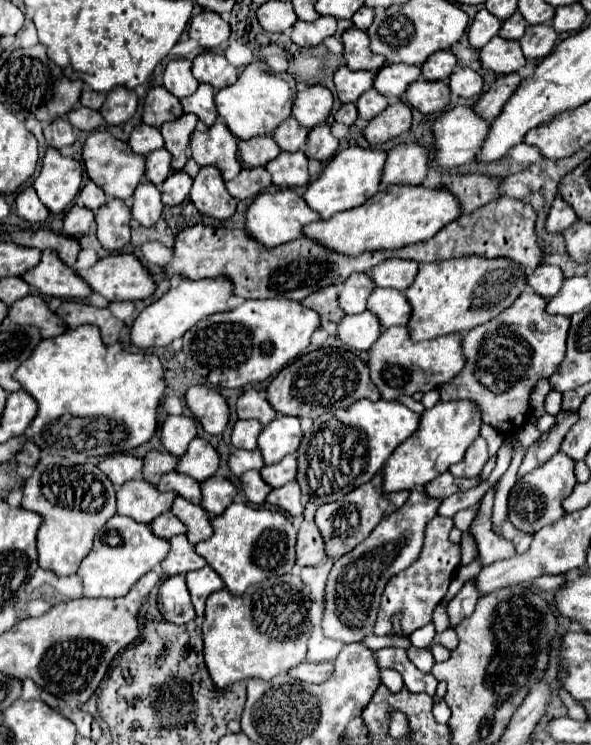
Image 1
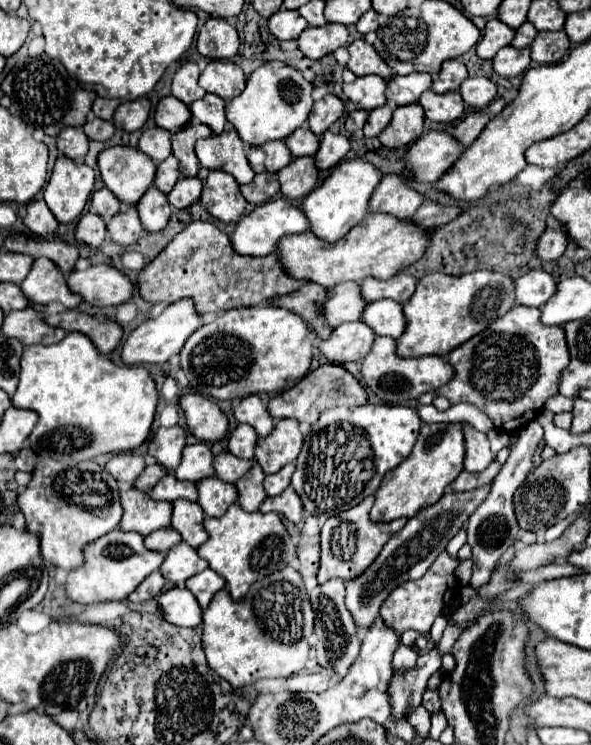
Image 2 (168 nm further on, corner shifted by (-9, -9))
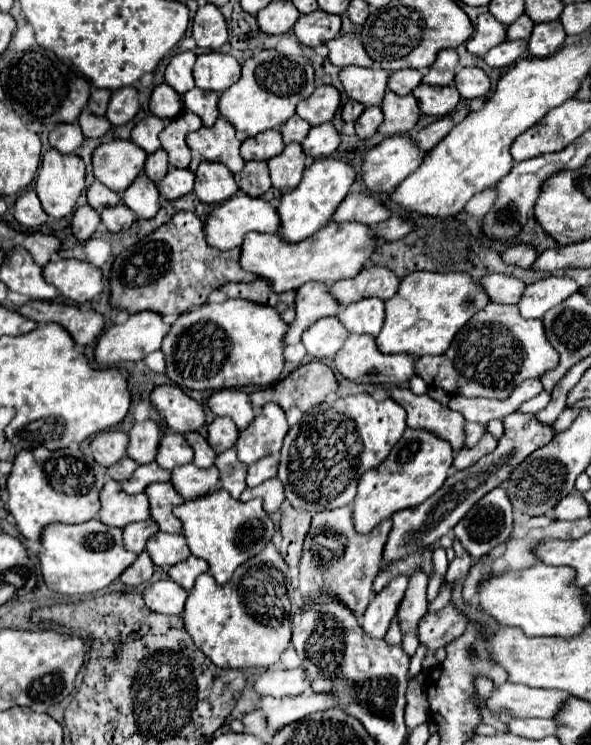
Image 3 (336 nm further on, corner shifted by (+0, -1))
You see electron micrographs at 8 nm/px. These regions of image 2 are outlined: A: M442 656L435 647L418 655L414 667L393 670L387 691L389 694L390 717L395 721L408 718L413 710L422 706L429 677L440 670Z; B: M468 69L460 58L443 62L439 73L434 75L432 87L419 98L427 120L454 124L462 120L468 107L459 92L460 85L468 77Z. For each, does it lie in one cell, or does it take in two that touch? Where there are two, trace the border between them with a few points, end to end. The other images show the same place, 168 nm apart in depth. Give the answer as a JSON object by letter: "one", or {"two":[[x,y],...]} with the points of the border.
{"A":"one","B":{"two":[[430,90],[440,93],[446,90],[458,90]]}}

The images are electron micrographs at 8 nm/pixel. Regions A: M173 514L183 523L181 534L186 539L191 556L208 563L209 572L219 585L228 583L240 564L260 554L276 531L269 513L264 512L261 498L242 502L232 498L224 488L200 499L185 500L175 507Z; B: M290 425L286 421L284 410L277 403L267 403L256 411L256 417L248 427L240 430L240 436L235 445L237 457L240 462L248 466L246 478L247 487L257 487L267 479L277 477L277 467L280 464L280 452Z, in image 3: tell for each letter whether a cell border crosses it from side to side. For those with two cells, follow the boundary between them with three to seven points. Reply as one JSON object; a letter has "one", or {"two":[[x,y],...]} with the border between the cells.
{"A":"one","B":{"two":[[279,455],[276,453],[267,454],[248,466]]}}

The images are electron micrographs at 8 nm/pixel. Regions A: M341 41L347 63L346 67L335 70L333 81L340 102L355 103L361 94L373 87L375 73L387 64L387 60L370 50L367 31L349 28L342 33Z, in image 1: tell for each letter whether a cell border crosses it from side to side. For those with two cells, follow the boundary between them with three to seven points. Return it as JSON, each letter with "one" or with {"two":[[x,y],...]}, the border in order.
{"A":{"two":[[346,67],[355,70],[369,70],[374,73]]}}

